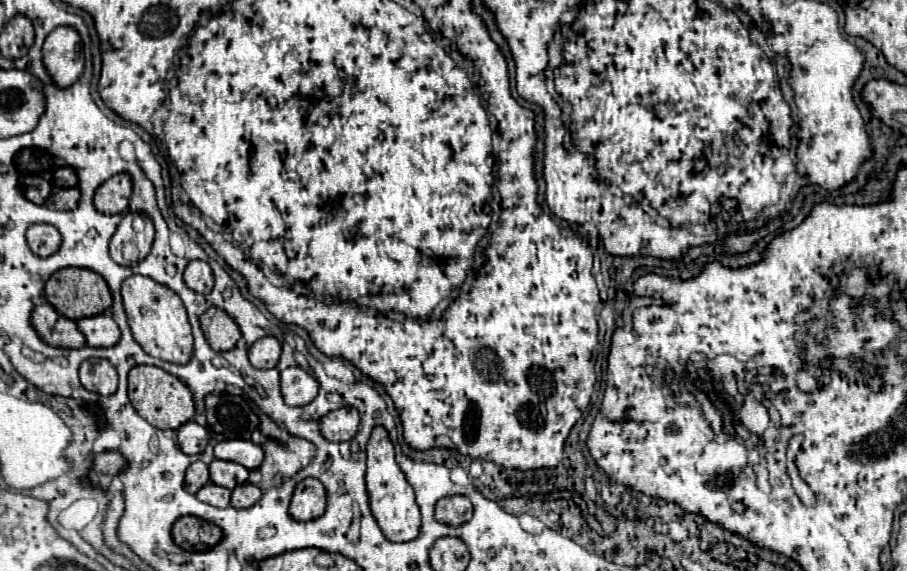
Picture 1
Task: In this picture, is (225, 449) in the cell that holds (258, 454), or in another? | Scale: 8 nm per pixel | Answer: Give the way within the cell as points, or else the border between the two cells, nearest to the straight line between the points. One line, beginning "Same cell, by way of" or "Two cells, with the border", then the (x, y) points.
Same cell, by way of (242, 446)

